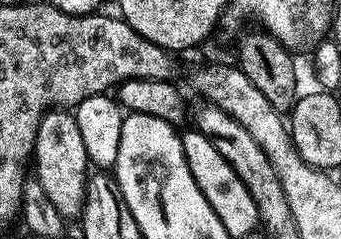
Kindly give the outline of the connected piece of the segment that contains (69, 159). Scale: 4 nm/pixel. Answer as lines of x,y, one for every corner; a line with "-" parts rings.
55,110
47,112
46,117
40,122
36,130
36,142
34,143
34,154
32,157
32,172
40,186
44,188
48,201
56,206
62,217
81,217
82,207
86,201
86,182
88,179
88,161
84,142
80,139
80,126
76,126
76,118
66,110

